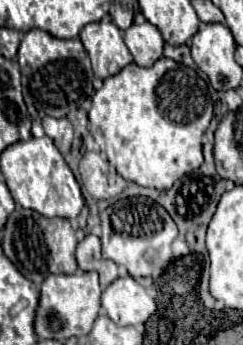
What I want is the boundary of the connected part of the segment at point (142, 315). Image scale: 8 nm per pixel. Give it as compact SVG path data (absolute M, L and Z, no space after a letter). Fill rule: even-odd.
M119 266L118 278L102 292L102 308L118 326L136 326L156 312L156 296L152 277L132 278Z

